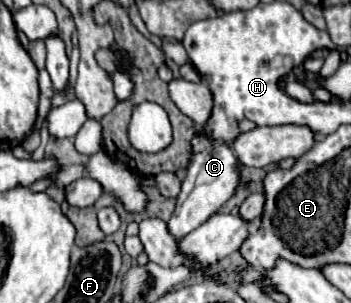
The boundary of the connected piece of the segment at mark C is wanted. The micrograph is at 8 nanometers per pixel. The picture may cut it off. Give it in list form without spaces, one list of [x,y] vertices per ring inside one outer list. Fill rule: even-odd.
[[[195,131],[193,151],[195,153],[193,153],[191,165],[187,167],[187,177],[183,179],[183,187],[181,187],[181,193],[177,197],[177,209],[167,223],[169,233],[177,241],[181,241],[187,233],[197,229],[201,223],[205,223],[235,193],[235,187],[237,187],[237,181],[239,181],[237,159],[227,145],[213,143],[205,135]]]

